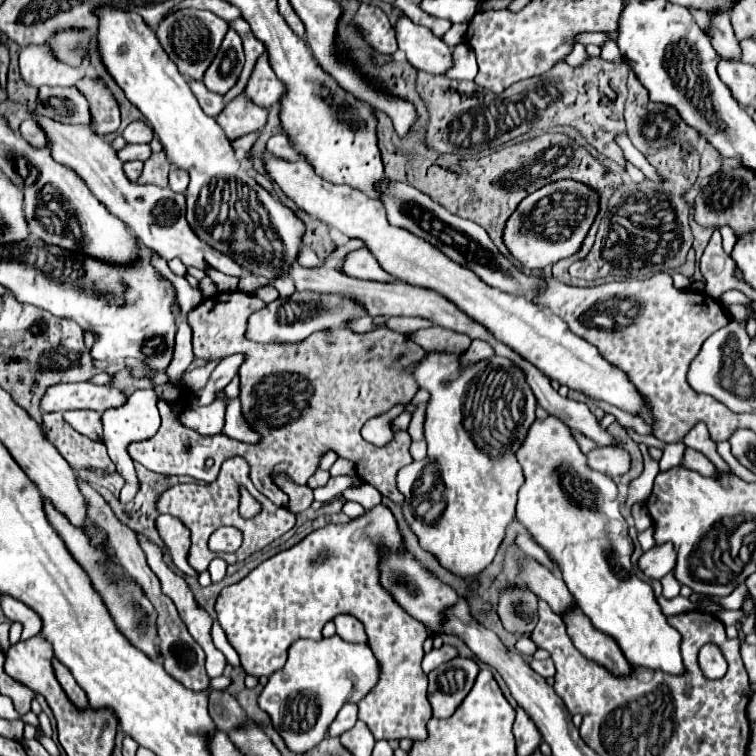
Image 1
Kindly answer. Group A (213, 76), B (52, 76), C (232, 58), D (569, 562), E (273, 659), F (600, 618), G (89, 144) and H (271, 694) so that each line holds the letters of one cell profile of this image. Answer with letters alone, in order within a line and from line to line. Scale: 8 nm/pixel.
A C
B
D F
E
G
H

